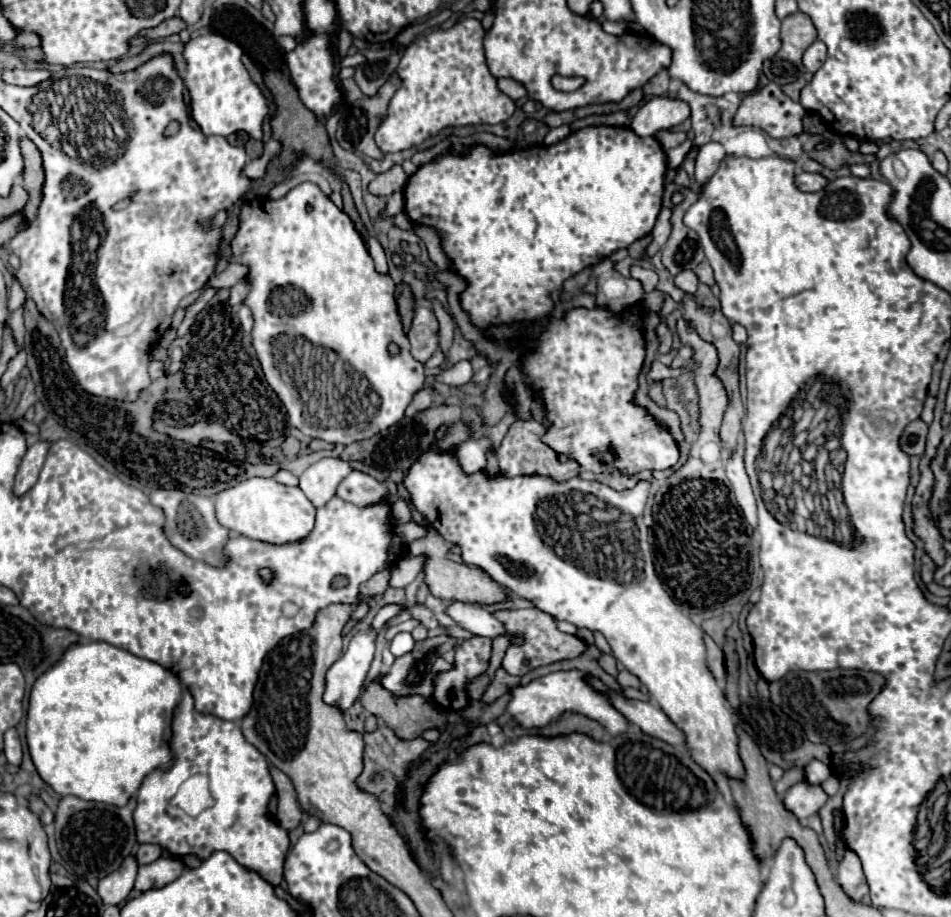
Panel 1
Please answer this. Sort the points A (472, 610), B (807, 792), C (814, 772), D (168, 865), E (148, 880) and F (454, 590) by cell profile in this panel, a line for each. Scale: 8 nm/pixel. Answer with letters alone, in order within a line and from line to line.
A
B
C
D E
F

